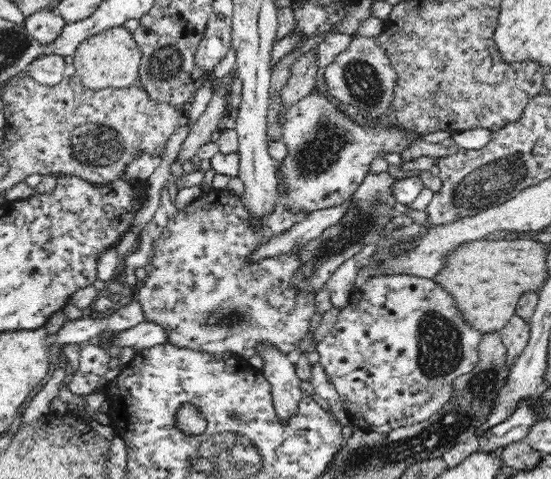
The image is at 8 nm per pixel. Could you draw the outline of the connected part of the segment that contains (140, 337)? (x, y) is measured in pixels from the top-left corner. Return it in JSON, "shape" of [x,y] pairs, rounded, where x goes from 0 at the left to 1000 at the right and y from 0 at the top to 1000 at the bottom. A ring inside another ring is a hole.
{"shape":[[[258,666],[258,672],[247,681],[203,701],[196,735],[201,747],[216,745],[223,727],[240,724],[249,737],[254,731],[276,727],[276,722],[299,718],[303,710],[307,704],[294,678]]]}

